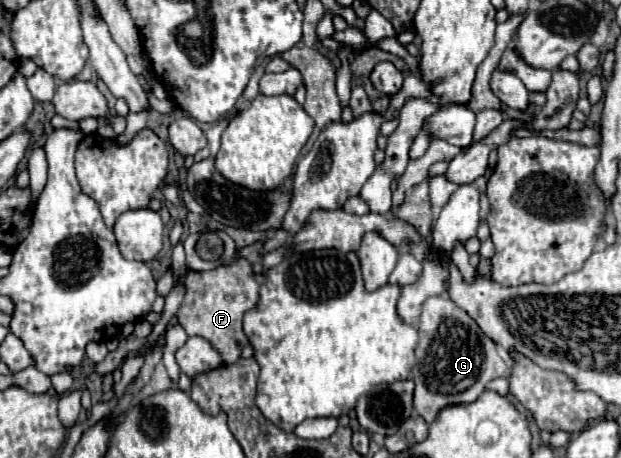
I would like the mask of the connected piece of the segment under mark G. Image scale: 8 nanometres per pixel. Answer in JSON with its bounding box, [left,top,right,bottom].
[413,296,509,424]

